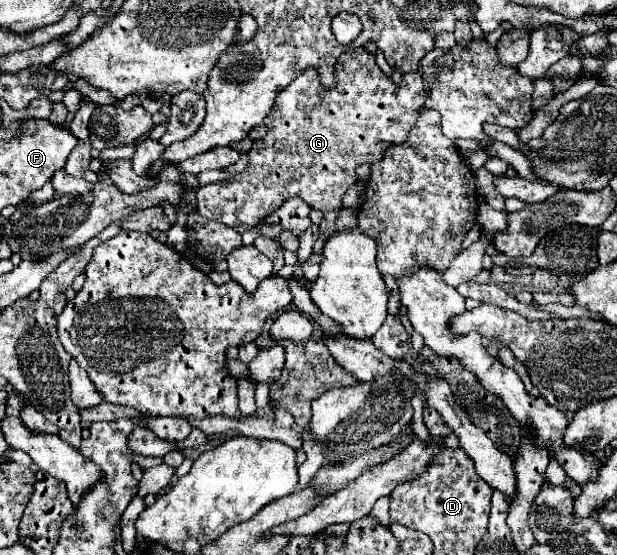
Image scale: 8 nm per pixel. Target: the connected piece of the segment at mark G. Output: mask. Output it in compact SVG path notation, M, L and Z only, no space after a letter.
M365 47L350 49L342 53L335 65L335 89L325 89L318 79L315 69L305 69L297 79L291 81L287 89L279 93L279 117L269 115L267 135L255 141L255 147L249 151L249 165L241 175L235 175L229 183L211 183L197 189L197 211L199 215L221 221L235 231L245 233L247 229L257 227L267 215L283 205L293 195L303 197L313 209L333 211L341 207L341 197L357 181L355 167L363 163L375 163L383 159L385 151L393 145L401 145L415 119L419 109L425 107L423 81L417 71L405 73L401 83L393 83L375 63L375 55Z

